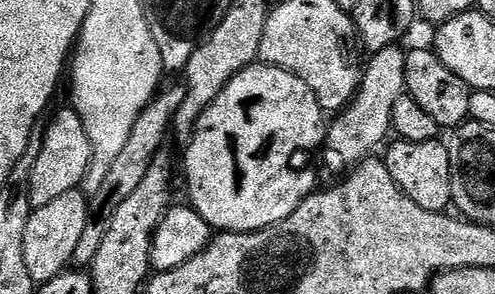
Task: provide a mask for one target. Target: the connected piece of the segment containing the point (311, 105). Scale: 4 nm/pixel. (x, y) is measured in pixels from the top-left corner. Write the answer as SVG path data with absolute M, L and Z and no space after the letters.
M254 62L248 68L243 69L237 76L227 82L225 89L204 110L195 125L193 134L184 145L185 148L185 184L189 187L188 203L197 213L211 225L214 230L222 232L262 232L272 224L283 222L302 204L308 196L312 196L318 187L317 176L313 172L296 172L292 168L293 159L300 152L309 152L312 148L320 149L325 143L327 135L327 114L319 106L311 86L303 82L295 74L291 74L282 68L272 68L269 64Z

